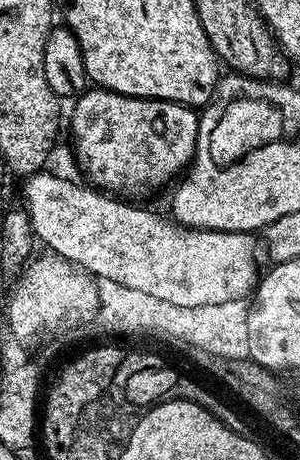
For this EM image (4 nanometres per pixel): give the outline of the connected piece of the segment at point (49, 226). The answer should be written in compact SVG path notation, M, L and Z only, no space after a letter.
M44 171L35 173L32 177L26 178L22 182L23 197L27 217L31 220L31 231L35 234L40 242L43 241L50 252L57 256L63 257L65 260L86 270L94 278L104 277L105 279L113 279L116 283L124 284L127 287L133 287L134 290L145 291L146 294L153 295L155 298L165 299L166 302L173 303L174 306L180 307L203 307L205 304L227 304L231 300L241 300L246 298L248 294L254 290L260 276L261 268L255 262L255 237L249 233L226 233L225 231L213 231L212 229L188 229L174 220L168 219L166 216L158 217L155 213L150 213L147 209L138 209L135 205L126 205L123 201L118 201L118 196L108 195L106 192L100 191L94 187L88 187L86 184L78 185L75 181L70 181L67 177L58 177L55 173Z

